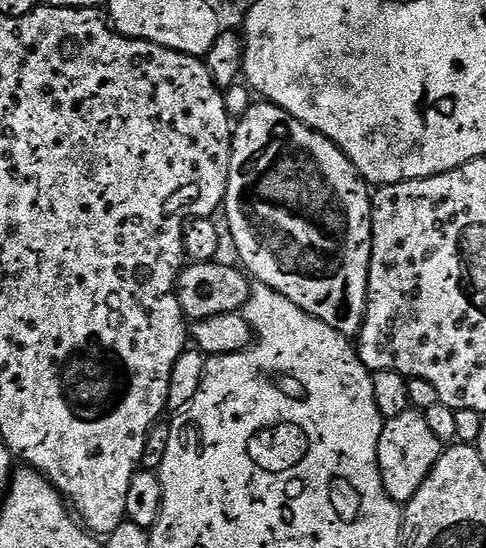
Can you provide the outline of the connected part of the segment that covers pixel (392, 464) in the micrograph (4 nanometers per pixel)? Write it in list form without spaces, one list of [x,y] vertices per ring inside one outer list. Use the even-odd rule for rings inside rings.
[[[412,410],[397,414],[397,418],[386,421],[377,446],[377,458],[381,482],[385,486],[387,497],[396,504],[405,506],[413,498],[413,494],[421,490],[425,478],[433,470],[443,450],[444,445],[439,443],[437,434],[429,430],[429,422],[425,422],[422,411]]]

